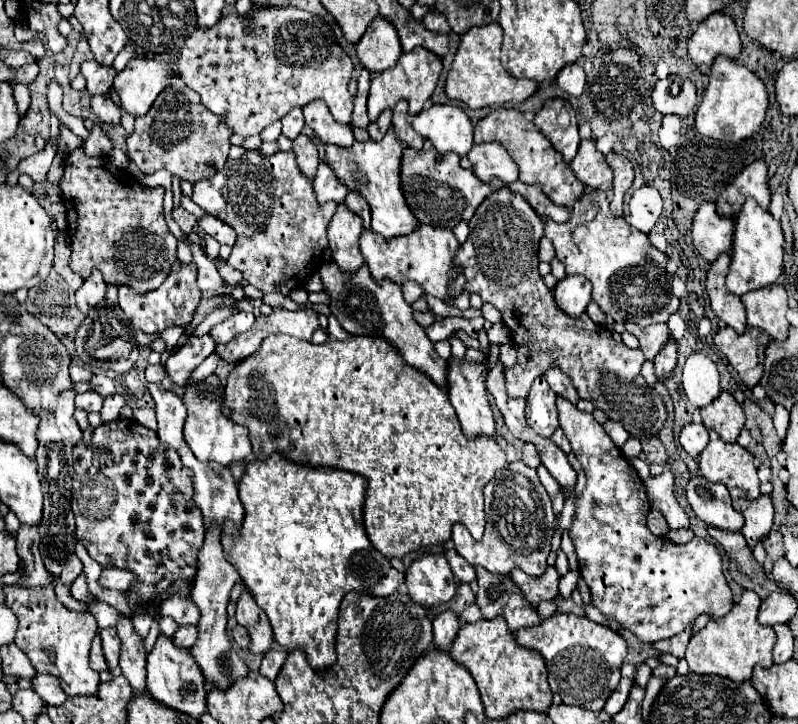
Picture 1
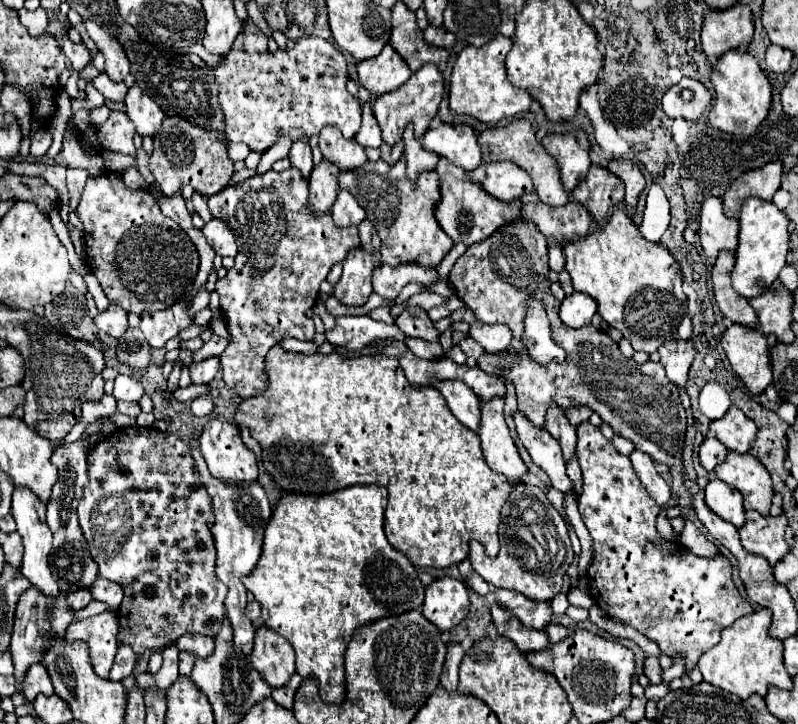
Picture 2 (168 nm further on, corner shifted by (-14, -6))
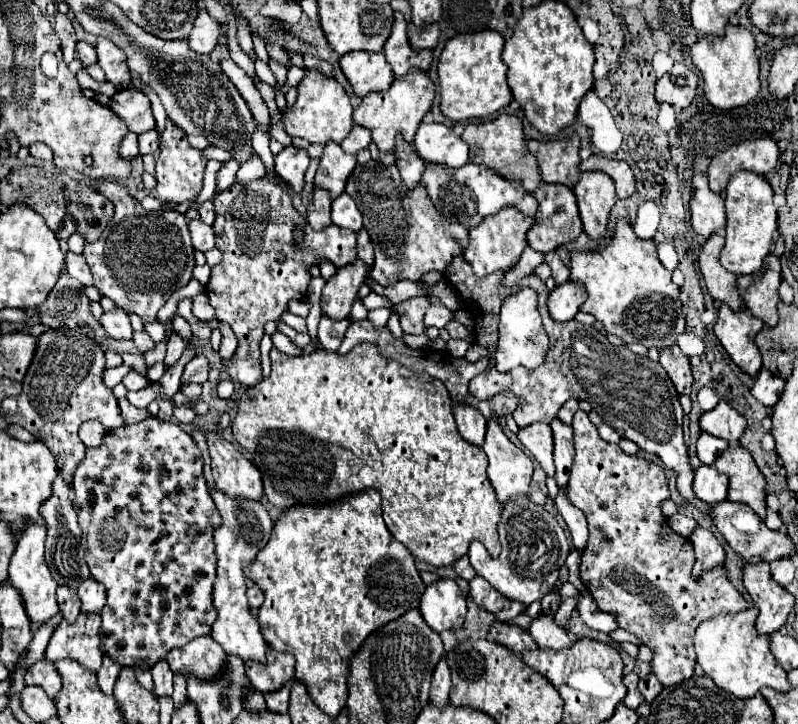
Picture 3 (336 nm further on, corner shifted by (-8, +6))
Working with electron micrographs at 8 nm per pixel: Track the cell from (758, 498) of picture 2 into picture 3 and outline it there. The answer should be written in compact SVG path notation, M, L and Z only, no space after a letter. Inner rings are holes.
M728 446L714 466L730 478L728 500L748 504L760 518L766 518L766 480L746 448Z

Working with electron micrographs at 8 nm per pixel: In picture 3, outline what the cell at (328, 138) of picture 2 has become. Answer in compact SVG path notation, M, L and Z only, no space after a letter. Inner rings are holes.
M328 142L324 146L324 154L320 158L320 164L314 176L314 184L320 188L326 188L330 196L336 198L338 194L344 192L344 184L350 172L354 170L354 166L356 166L356 156L340 150L340 144Z

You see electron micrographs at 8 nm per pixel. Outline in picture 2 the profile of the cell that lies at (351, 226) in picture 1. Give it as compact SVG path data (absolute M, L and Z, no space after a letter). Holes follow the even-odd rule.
M364 248L352 250L344 260L344 272L332 296L346 306L364 306L372 294L372 272L378 264L380 254L364 252Z

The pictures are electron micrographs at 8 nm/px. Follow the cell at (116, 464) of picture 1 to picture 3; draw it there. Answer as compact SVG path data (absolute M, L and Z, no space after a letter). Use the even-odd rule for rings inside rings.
M146 418L138 424L120 426L118 430L106 432L102 438L102 444L98 448L88 448L86 458L78 464L78 470L74 474L74 504L78 514L78 524L82 528L82 546L86 552L86 562L90 566L90 574L94 580L102 582L106 586L108 598L102 608L102 626L100 626L100 638L102 648L108 656L112 656L122 666L134 666L140 660L146 660L148 664L156 664L166 658L166 654L172 648L180 648L188 644L192 638L208 636L210 626L214 624L214 618L218 612L212 604L212 590L214 590L214 578L216 578L216 562L214 562L214 540L212 532L220 526L220 514L208 494L208 486L202 474L202 454L196 446L196 442L174 422L160 420L160 418Z

